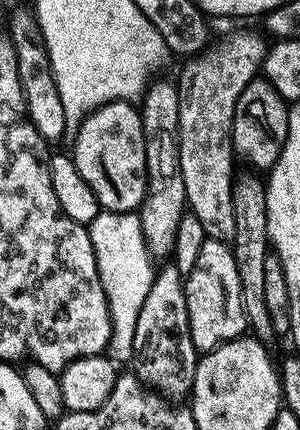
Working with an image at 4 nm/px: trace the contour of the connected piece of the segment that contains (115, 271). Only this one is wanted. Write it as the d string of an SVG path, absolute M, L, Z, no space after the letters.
M101 210L87 225L87 230L94 246L98 278L106 294L112 322L106 355L117 365L127 365L134 354L134 329L138 327L138 314L142 311L142 302L146 302L146 294L150 294L152 280L157 274L154 264L152 268L154 257L148 252L146 238L142 234L142 222L136 212Z

